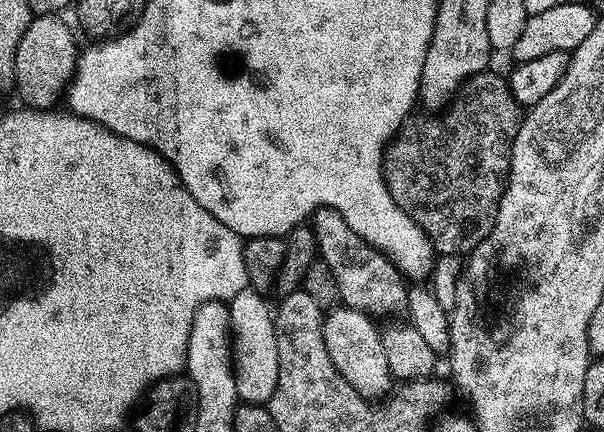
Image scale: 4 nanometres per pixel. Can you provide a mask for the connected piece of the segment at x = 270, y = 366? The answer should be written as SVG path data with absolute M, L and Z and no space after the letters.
M242 288L227 302L231 323L231 371L235 374L237 394L244 405L266 405L277 386L280 363L277 362L277 338L272 305L267 305L258 289Z

